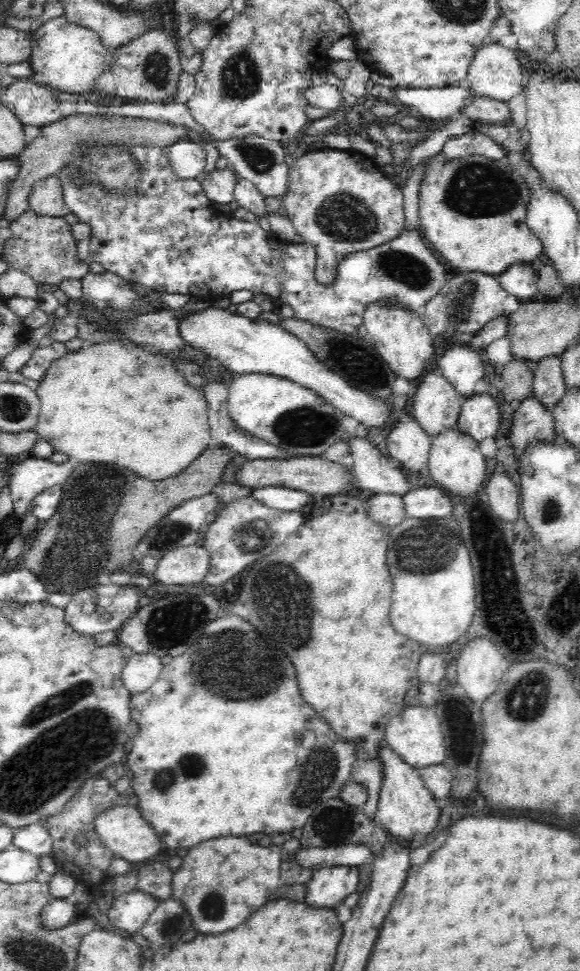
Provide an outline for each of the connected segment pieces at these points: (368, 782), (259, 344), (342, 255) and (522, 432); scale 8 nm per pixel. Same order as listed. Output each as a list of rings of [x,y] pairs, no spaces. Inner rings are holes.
[[[380,759],[367,760],[361,762],[357,770],[352,773],[350,781],[358,783],[360,786],[366,787],[367,801],[360,808],[366,817],[375,818],[377,810],[378,792],[382,786],[382,767]]]
[[[204,305],[198,312],[184,314],[178,320],[178,324],[178,332],[183,335],[181,339],[185,340],[184,345],[201,350],[209,359],[221,364],[225,370],[234,375],[271,374],[288,378],[314,391],[340,410],[343,415],[352,416],[364,426],[386,426],[390,420],[390,410],[386,408],[386,404],[380,402],[376,406],[370,394],[350,386],[336,372],[328,370],[322,362],[318,362],[312,356],[312,352],[306,348],[304,342],[280,325],[258,318],[238,316],[238,312],[231,313],[227,308],[212,305]]]
[[[318,148],[316,150],[310,150],[303,153],[303,155],[295,162],[291,163],[288,172],[288,188],[286,193],[283,195],[281,204],[288,211],[288,217],[292,221],[294,228],[296,229],[297,235],[302,238],[306,243],[314,245],[317,250],[317,261],[315,264],[314,278],[320,285],[328,286],[335,281],[337,277],[337,266],[341,260],[344,260],[349,254],[368,250],[375,246],[380,246],[390,239],[396,238],[396,235],[404,230],[404,209],[403,209],[403,195],[401,183],[392,184],[392,178],[388,176],[383,170],[378,170],[378,165],[374,164],[374,158],[362,156],[362,153],[356,153],[352,150],[334,150],[326,148]]]
[[[534,396],[522,401],[513,414],[511,441],[514,454],[519,459],[524,450],[534,448],[538,442],[555,438],[553,414],[545,408],[543,402]]]

